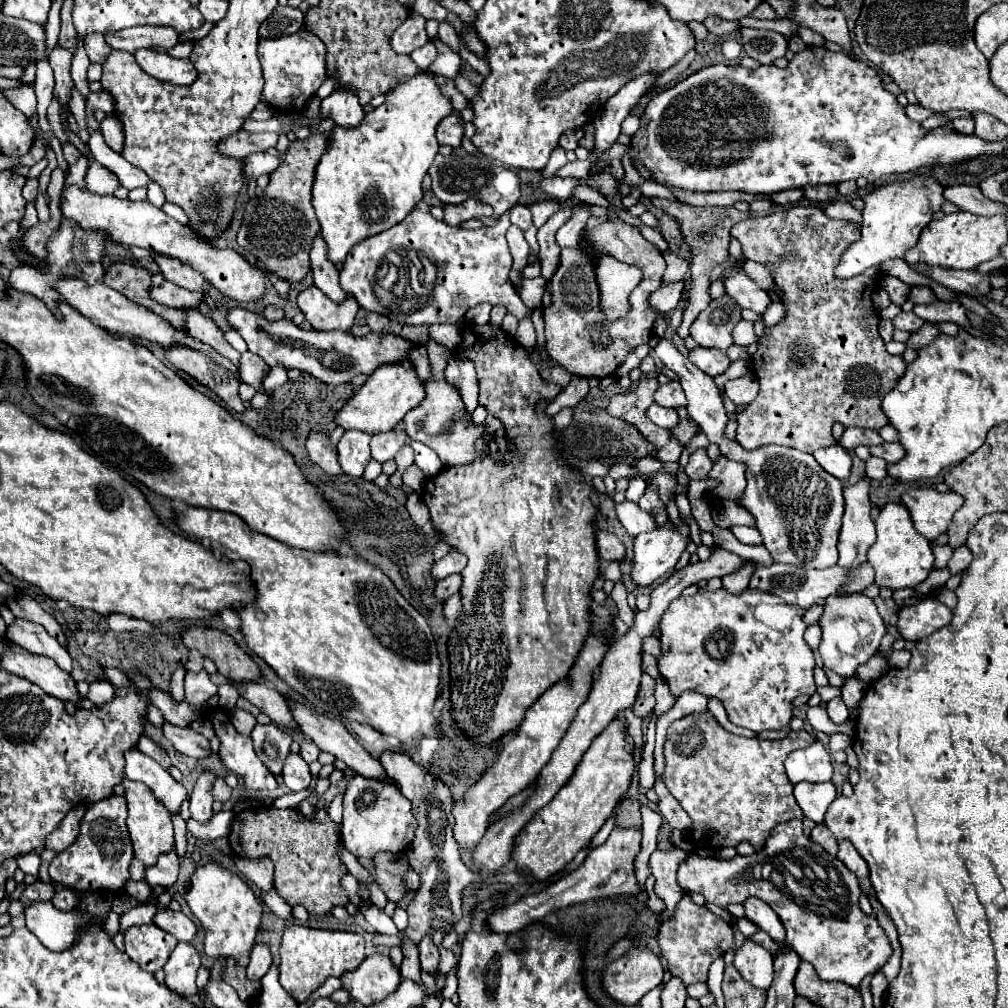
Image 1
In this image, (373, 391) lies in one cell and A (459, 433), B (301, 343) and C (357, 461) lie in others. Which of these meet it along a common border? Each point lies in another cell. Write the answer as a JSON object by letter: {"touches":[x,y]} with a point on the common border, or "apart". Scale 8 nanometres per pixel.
{"A":{"touches":[418,403]},"B":{"touches":[390,364]},"C":{"touches":[359,431]}}

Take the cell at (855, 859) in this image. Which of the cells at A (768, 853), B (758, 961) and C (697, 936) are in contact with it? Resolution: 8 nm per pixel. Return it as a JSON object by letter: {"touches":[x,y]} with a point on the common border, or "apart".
{"A":{"touches":[849,868]},"B":"apart","C":"apart"}

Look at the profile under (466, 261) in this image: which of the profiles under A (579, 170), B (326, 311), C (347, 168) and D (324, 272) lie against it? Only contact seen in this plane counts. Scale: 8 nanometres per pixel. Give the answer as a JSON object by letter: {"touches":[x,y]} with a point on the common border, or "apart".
{"A":"apart","B":{"touches":[354,298]},"C":{"touches":[379,232]},"D":{"touches":[341,286]}}

